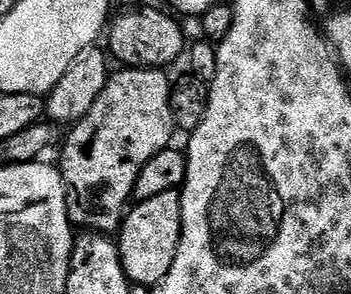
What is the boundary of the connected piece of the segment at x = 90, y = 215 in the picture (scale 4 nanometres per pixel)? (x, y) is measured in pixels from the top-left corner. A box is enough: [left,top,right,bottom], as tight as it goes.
[60,67,176,233]

